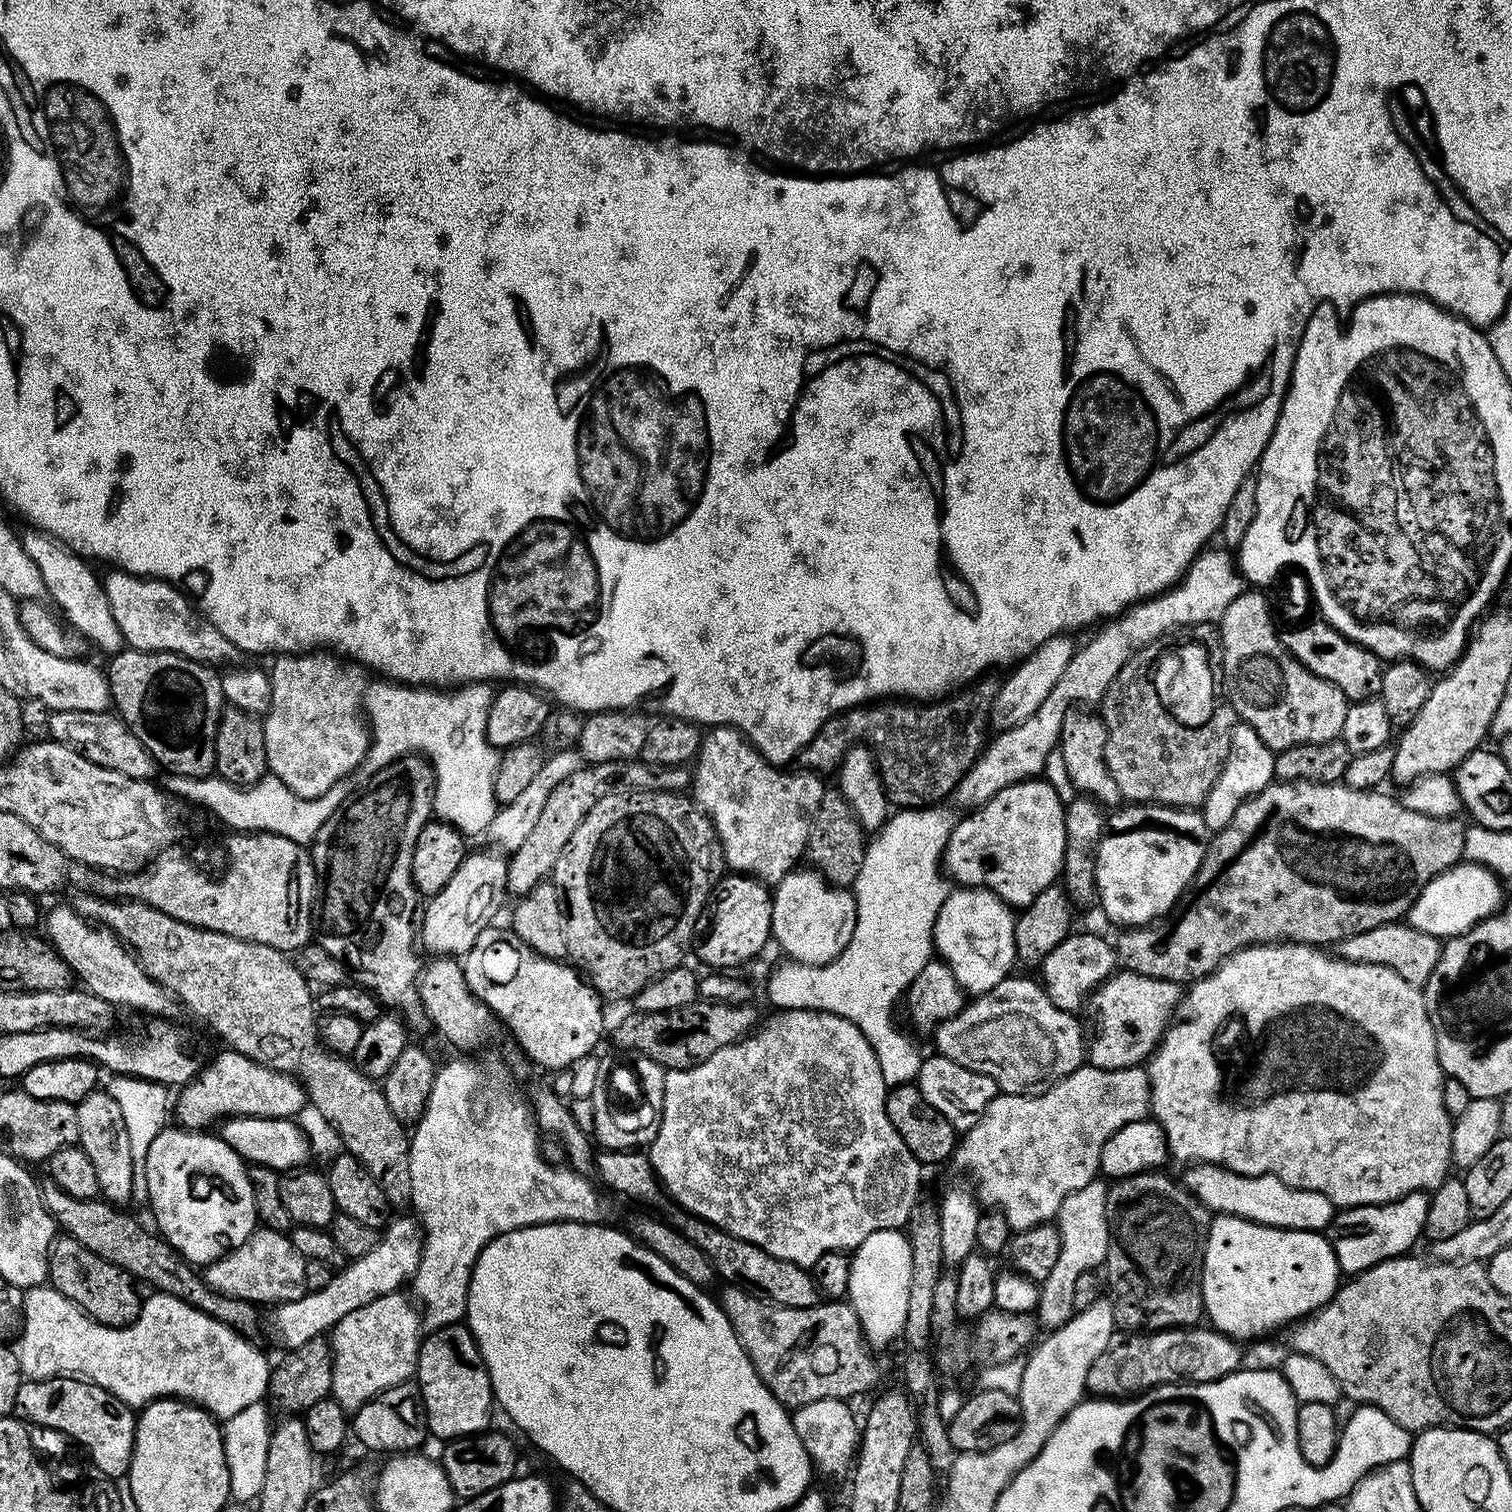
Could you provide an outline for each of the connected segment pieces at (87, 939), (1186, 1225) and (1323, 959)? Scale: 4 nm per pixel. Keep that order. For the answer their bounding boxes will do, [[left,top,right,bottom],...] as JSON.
[[44,906,180,1018],[1106,1176,1210,1332],[1146,942,1454,1210]]

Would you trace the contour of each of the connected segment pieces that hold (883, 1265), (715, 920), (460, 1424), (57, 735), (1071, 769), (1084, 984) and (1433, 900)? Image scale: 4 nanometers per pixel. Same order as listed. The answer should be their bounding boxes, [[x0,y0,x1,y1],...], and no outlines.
[[847,1229,912,1352],[692,874,772,970],[415,1323,494,1442],[47,710,158,780],[1058,706,1122,810],[1039,931,1118,1013],[1406,862,1502,938]]

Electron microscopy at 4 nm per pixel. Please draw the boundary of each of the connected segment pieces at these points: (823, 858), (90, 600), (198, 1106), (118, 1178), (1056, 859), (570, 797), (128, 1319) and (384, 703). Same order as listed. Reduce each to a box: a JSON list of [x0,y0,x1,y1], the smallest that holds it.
[[807,790,866,888],[22,530,125,654],[174,1050,309,1130],[76,1090,138,1206],[942,778,1066,910],[508,760,692,897],[48,1234,142,1328],[362,678,500,837]]

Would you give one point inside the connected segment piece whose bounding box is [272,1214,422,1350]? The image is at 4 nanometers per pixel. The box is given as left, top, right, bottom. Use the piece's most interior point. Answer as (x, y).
(392, 1261)

